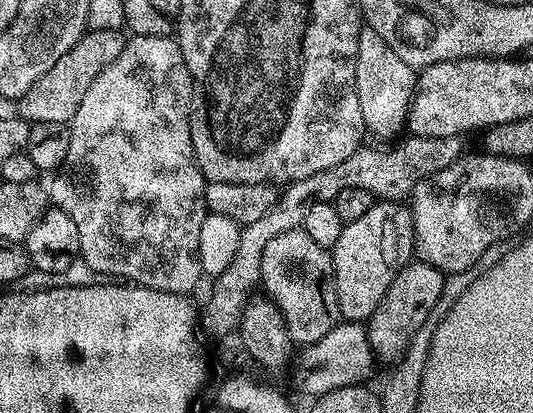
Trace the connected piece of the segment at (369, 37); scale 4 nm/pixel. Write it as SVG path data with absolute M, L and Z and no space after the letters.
M363 25L356 44L356 96L360 100L364 124L371 135L379 134L382 140L395 137L393 134L397 132L398 126L400 130L403 125L410 101L414 98L415 85L415 67L404 64L404 60L400 60L400 56L388 48L380 32Z

